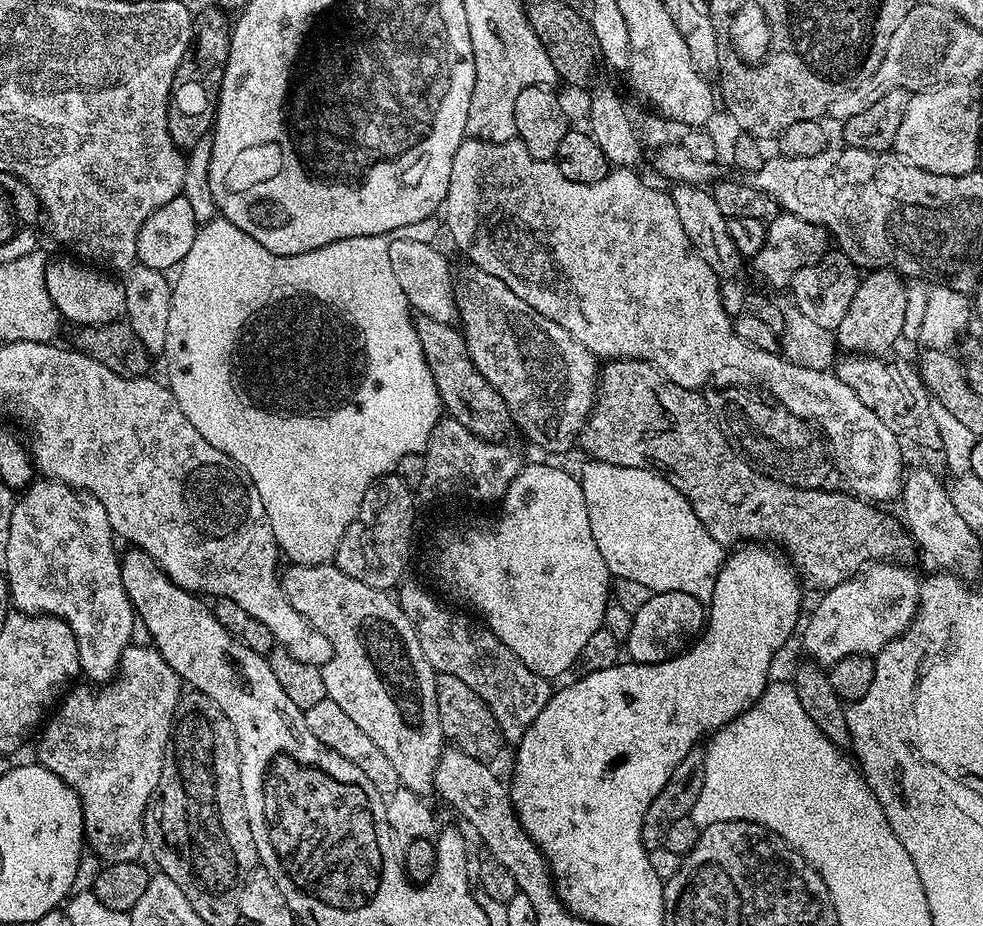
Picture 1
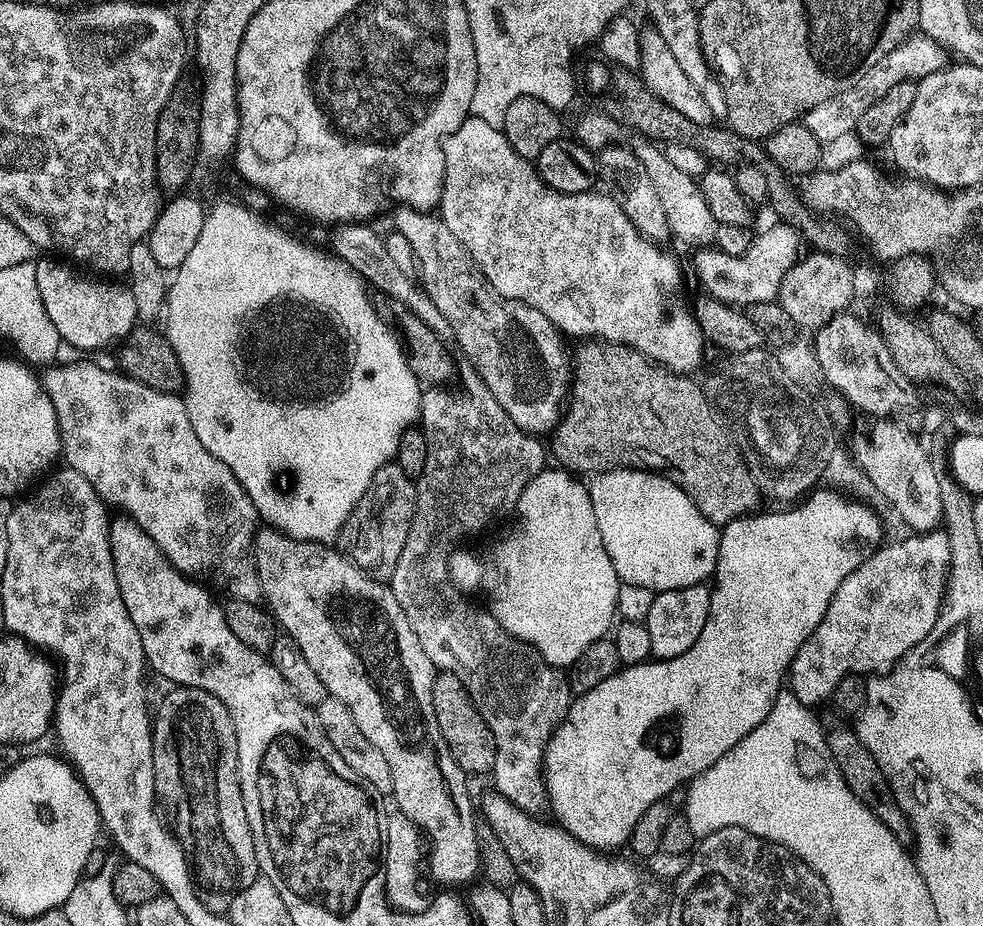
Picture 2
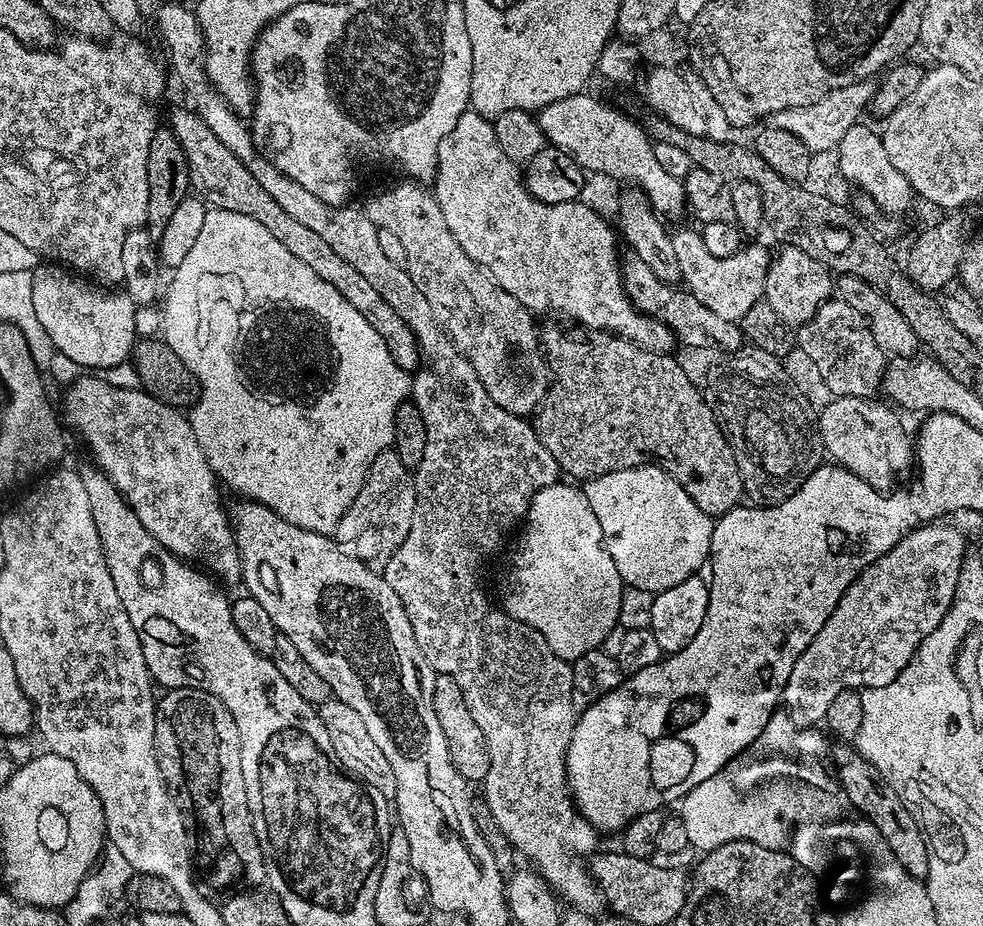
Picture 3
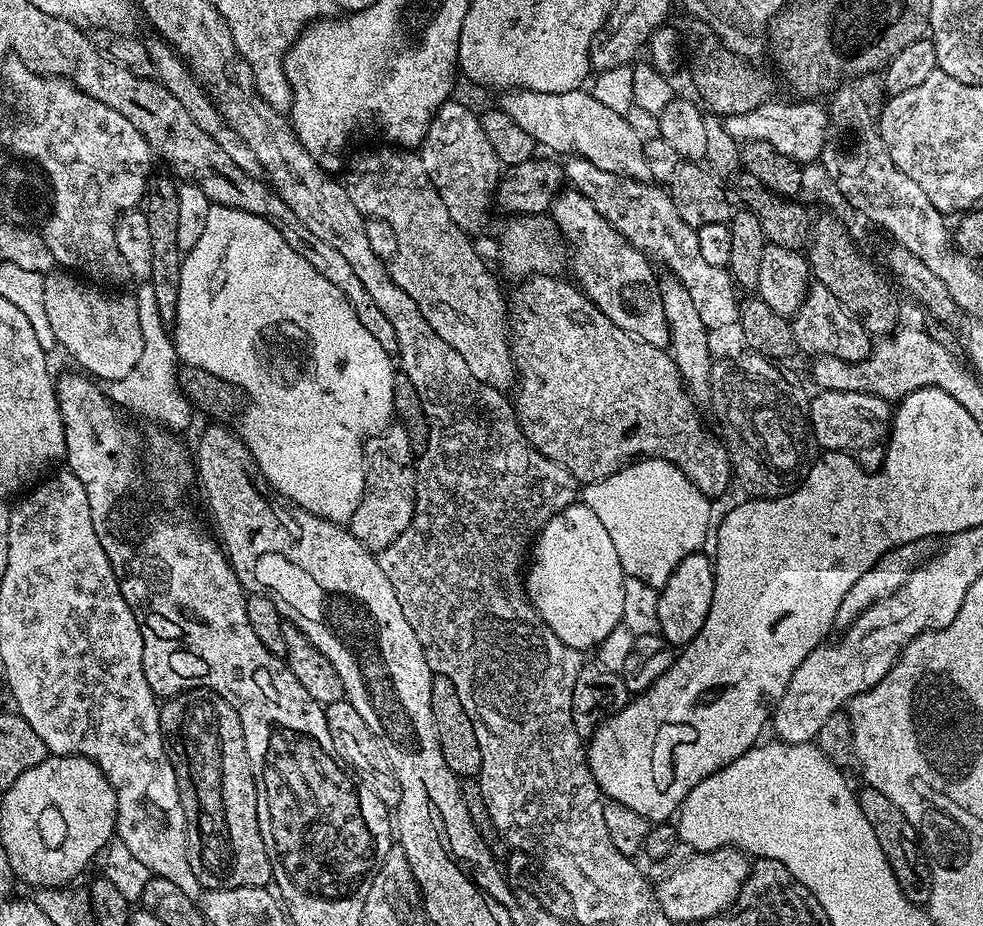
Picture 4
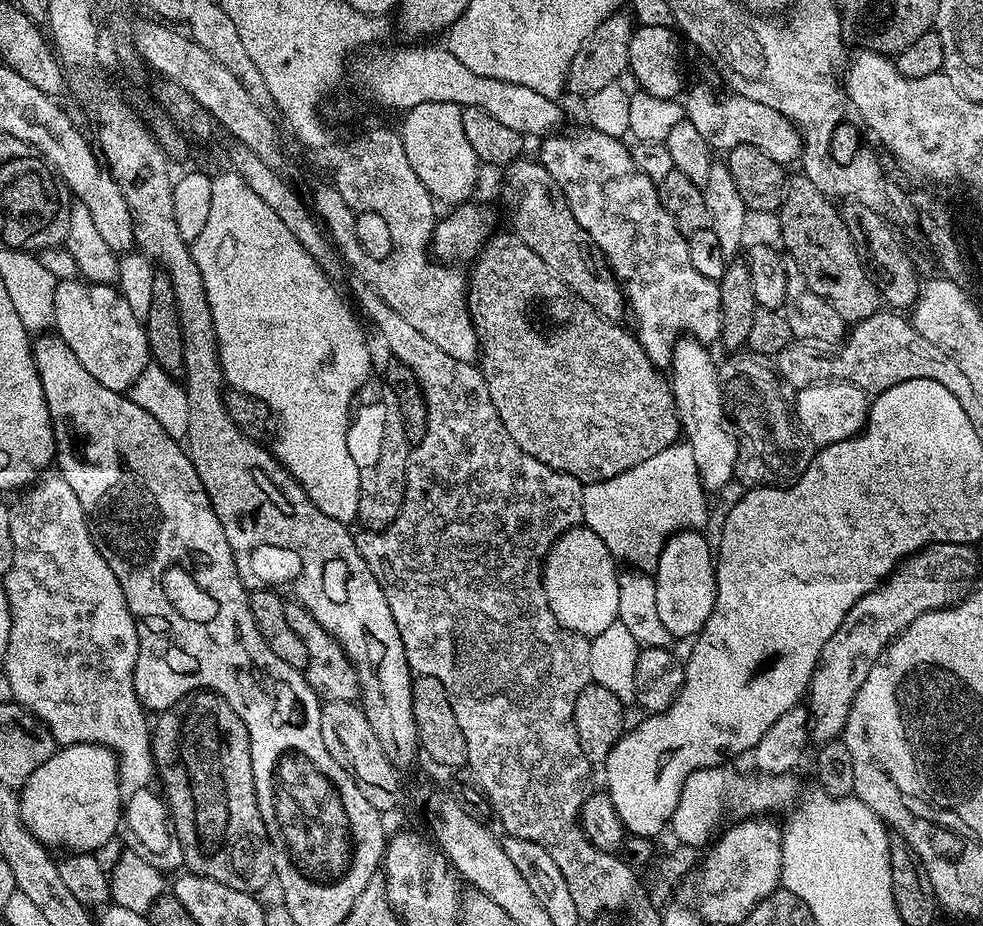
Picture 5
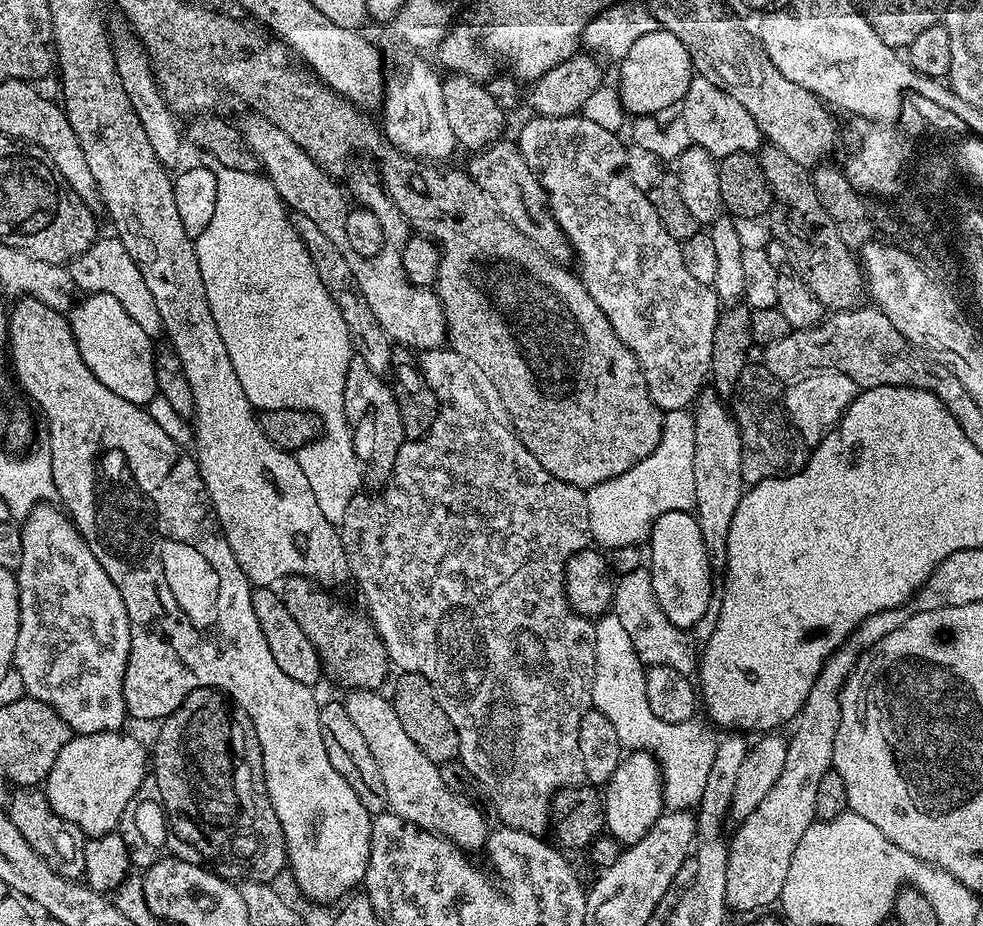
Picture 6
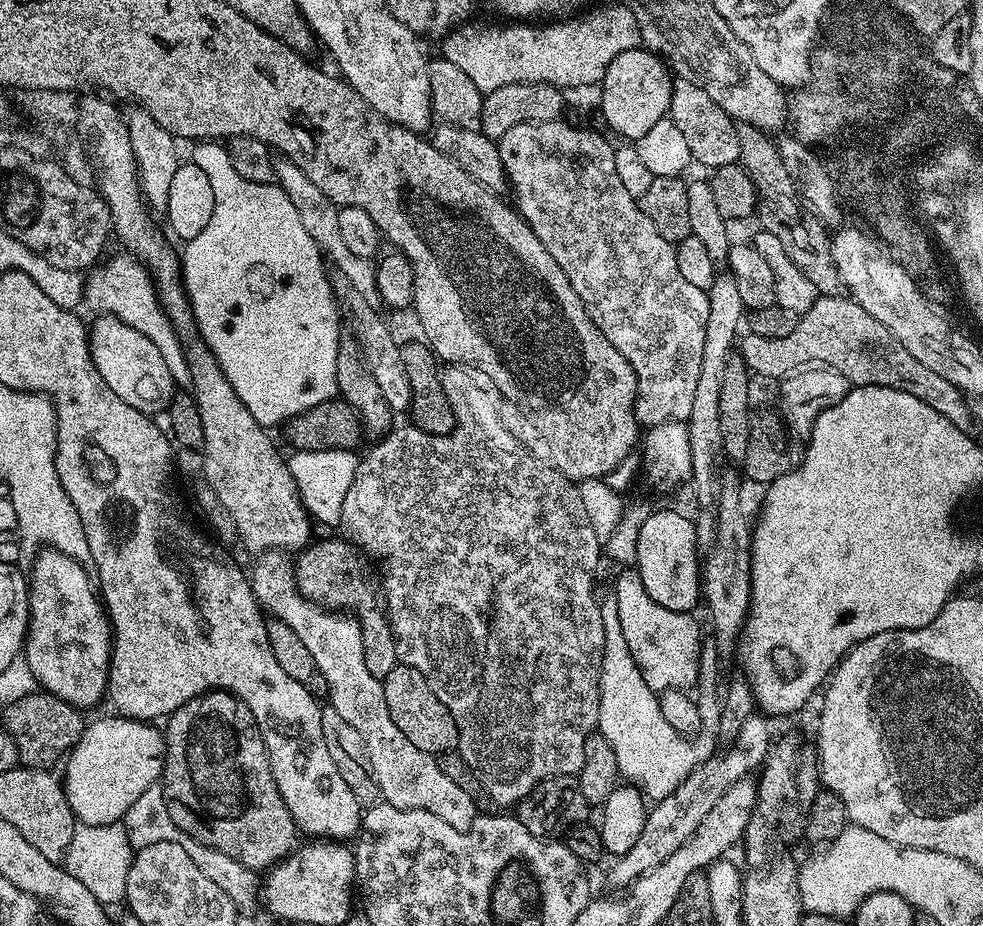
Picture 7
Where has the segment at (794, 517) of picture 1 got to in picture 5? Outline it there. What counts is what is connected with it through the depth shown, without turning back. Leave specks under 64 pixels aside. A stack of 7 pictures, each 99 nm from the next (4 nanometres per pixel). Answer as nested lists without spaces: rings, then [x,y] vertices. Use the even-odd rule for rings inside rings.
[[[497,231],[492,239],[480,249],[479,256],[471,265],[472,276],[467,277],[468,285],[468,313],[472,316],[472,325],[476,327],[476,337],[480,339],[480,354],[478,367],[484,373],[484,381],[490,390],[490,402],[494,402],[494,410],[498,410],[498,418],[502,418],[502,426],[506,426],[506,434],[530,454],[530,458],[538,458],[546,466],[550,466],[559,472],[570,474],[578,478],[580,483],[587,486],[597,484],[603,480],[614,478],[634,466],[638,462],[646,462],[646,458],[654,458],[654,454],[662,454],[670,445],[681,439],[682,429],[680,419],[676,413],[676,403],[672,397],[672,390],[667,379],[664,380],[661,373],[650,362],[646,350],[636,340],[631,331],[623,328],[623,323],[615,320],[607,320],[600,315],[595,308],[578,298],[565,284],[522,242],[519,236],[511,231]]]

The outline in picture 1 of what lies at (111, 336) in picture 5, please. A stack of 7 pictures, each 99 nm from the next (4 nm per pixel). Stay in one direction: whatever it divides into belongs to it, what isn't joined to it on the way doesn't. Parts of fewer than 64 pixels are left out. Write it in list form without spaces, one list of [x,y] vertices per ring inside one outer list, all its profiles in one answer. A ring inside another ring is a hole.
[[[48,260],[46,266],[46,290],[57,312],[72,326],[109,324],[124,316],[124,286],[119,279],[111,280],[103,271],[84,262],[72,260]],[[73,260],[73,261],[72,261]],[[80,263],[80,264],[75,264]],[[88,267],[88,268],[87,268]],[[93,268],[93,269],[92,269]],[[100,271],[100,272],[95,272]]]

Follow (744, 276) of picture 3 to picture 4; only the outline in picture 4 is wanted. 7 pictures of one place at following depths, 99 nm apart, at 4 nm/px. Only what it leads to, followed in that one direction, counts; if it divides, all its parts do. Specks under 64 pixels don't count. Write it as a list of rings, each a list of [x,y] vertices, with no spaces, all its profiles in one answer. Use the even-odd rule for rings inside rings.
[[[580,156],[565,159],[562,167],[567,183],[581,192],[590,202],[594,202],[594,210],[631,242],[639,252],[653,261],[664,260],[669,273],[677,276],[690,294],[698,310],[698,318],[702,318],[709,330],[728,328],[740,318],[741,301],[736,301],[738,289],[727,268],[710,266],[710,262],[702,259],[698,247],[698,234],[682,218],[668,197],[663,187],[646,180],[635,180],[630,176],[612,174],[610,170],[598,170],[594,162],[586,162]]]

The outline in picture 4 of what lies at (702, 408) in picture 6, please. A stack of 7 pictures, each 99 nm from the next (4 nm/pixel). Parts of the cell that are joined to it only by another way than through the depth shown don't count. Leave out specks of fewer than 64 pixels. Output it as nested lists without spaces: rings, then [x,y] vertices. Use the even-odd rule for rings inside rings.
[[[664,274],[659,277],[658,287],[660,290],[660,301],[664,307],[664,320],[670,329],[670,351],[672,361],[678,366],[680,376],[693,400],[697,402],[707,401],[712,390],[712,366],[714,357],[708,349],[708,336],[710,330],[698,318],[698,310],[690,299],[690,294],[677,276]]]

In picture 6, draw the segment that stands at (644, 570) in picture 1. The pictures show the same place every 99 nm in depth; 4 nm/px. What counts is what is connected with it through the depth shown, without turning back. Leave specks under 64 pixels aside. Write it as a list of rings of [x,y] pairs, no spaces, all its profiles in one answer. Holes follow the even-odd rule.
[[[688,408],[664,413],[662,438],[642,462],[626,474],[610,478],[587,489],[592,540],[601,549],[632,548],[649,539],[652,527],[662,514],[686,512],[695,505],[694,498],[694,415]]]

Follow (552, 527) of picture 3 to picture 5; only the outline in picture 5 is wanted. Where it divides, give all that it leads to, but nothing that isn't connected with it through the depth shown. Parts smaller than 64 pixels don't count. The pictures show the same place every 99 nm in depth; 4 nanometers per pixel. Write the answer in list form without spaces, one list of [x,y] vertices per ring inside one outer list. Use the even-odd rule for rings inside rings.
[[[587,526],[572,528],[556,539],[544,560],[544,589],[554,618],[566,630],[591,638],[618,619],[618,561]]]

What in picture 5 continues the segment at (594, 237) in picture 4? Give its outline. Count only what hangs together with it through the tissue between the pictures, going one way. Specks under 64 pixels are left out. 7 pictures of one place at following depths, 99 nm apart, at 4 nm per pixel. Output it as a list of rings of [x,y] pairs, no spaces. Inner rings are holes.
[[[527,158],[512,161],[503,169],[503,172],[504,180],[508,183],[504,188],[504,196],[508,199],[509,210],[512,211],[513,226],[511,225],[511,227],[514,229],[515,235],[519,236],[522,242],[526,242],[526,246],[530,246],[530,250],[534,250],[534,254],[538,254],[538,258],[542,258],[542,262],[546,262],[546,266],[550,266],[553,274],[573,294],[585,300],[591,308],[595,308],[607,320],[619,321],[620,315],[623,312],[625,315],[626,312],[626,301],[620,281],[613,276],[611,268],[608,267],[599,251],[594,250],[592,239],[574,218],[574,214],[566,202],[566,194],[562,194],[562,190],[554,182],[554,178],[550,178],[548,171],[535,159],[527,160]]]

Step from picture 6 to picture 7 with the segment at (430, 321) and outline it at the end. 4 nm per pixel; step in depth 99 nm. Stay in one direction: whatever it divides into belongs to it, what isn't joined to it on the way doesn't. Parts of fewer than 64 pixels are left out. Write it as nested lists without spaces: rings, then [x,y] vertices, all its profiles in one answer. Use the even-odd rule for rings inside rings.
[[[287,158],[281,159],[277,163],[276,177],[282,191],[287,194],[290,202],[294,202],[294,207],[298,209],[298,214],[302,218],[302,226],[306,226],[310,238],[314,238],[314,242],[320,247],[325,257],[331,263],[332,260],[336,263],[333,265],[337,271],[350,276],[350,282],[354,286],[358,286],[358,294],[362,294],[362,298],[379,305],[381,299],[376,292],[377,265],[372,260],[358,258],[358,254],[350,254],[350,249],[346,247],[346,242],[342,238],[342,230],[338,227],[337,205],[332,204],[330,198],[326,198],[326,194],[322,194],[322,190],[318,190],[318,186],[314,186],[314,182],[310,182],[310,178],[306,178],[304,171]]]

